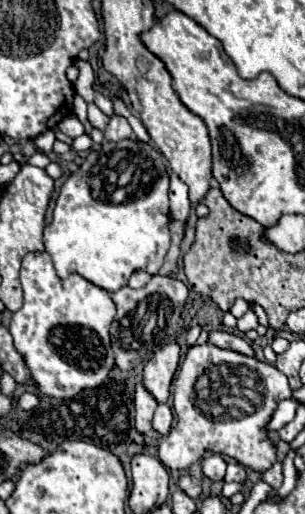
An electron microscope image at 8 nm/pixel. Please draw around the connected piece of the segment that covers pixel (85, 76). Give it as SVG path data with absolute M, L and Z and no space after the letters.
M76 60L74 62L78 68L80 68L80 76L78 80L74 82L74 88L92 88L94 84L94 72L92 72L92 66L84 60Z

